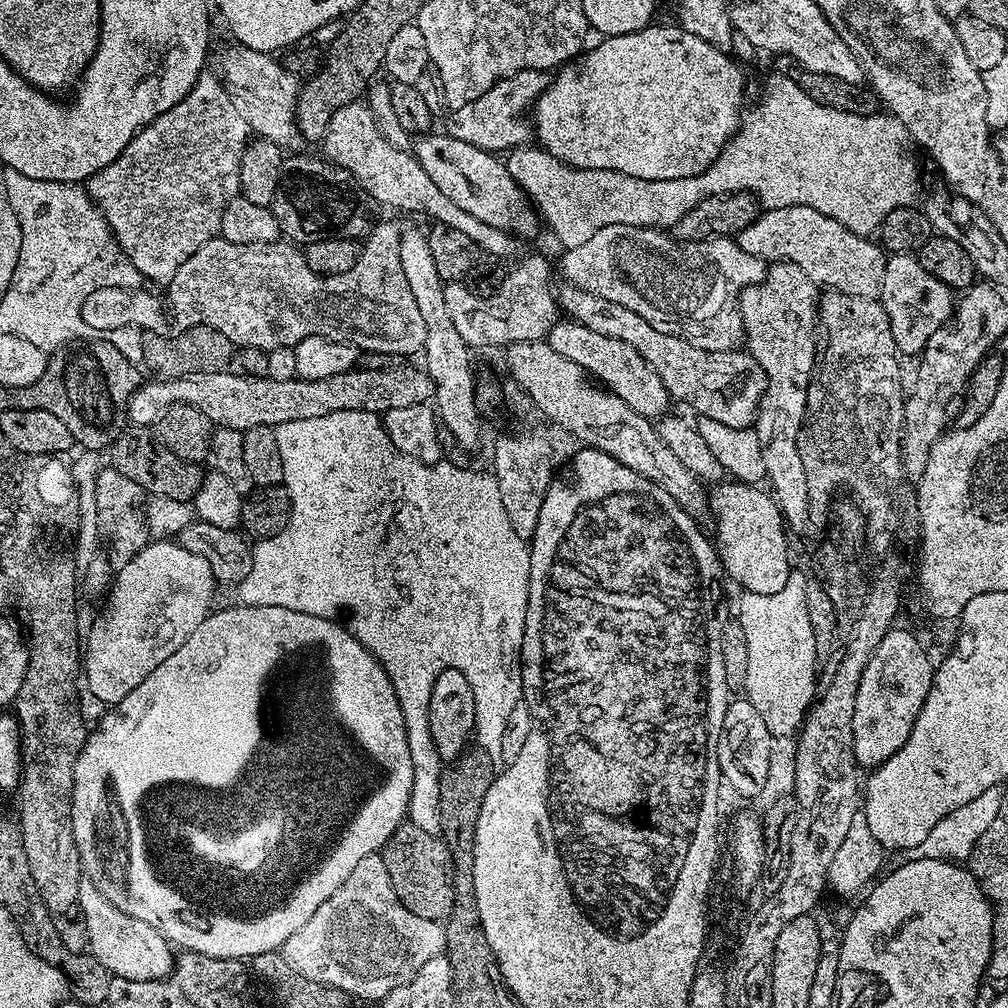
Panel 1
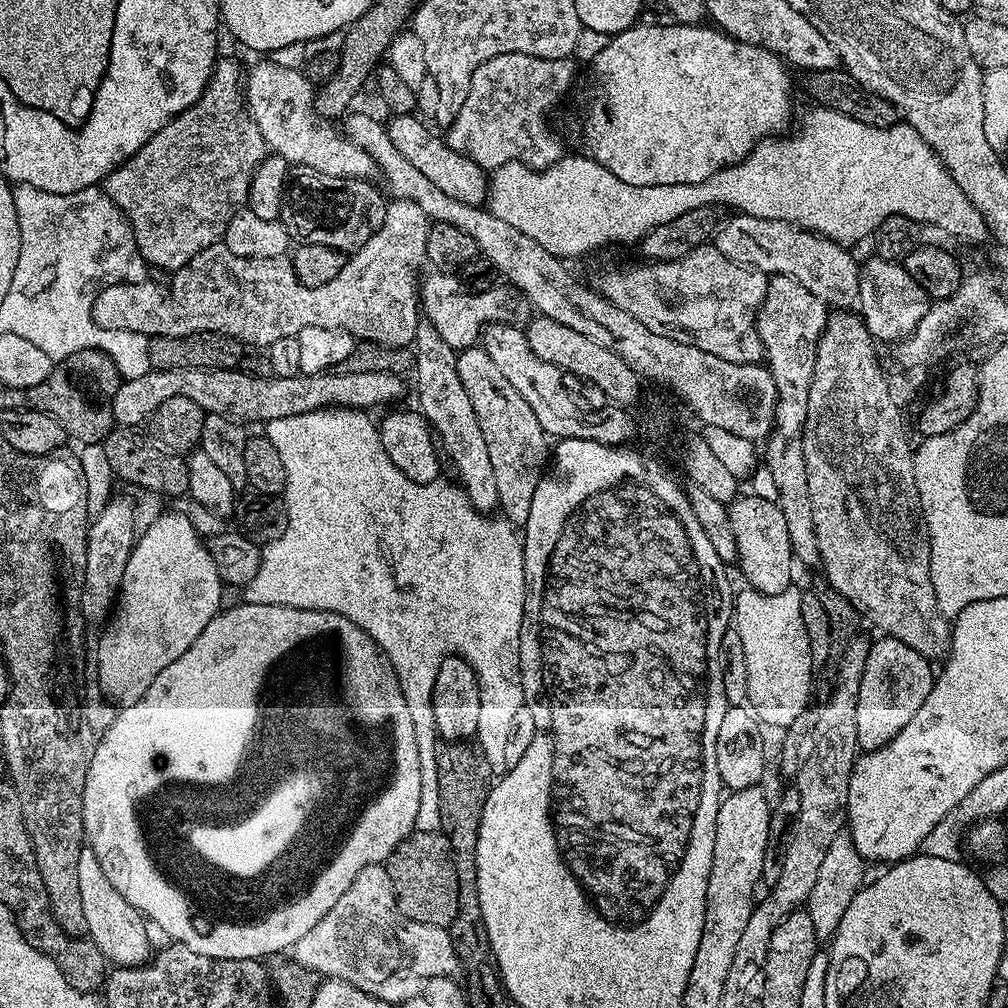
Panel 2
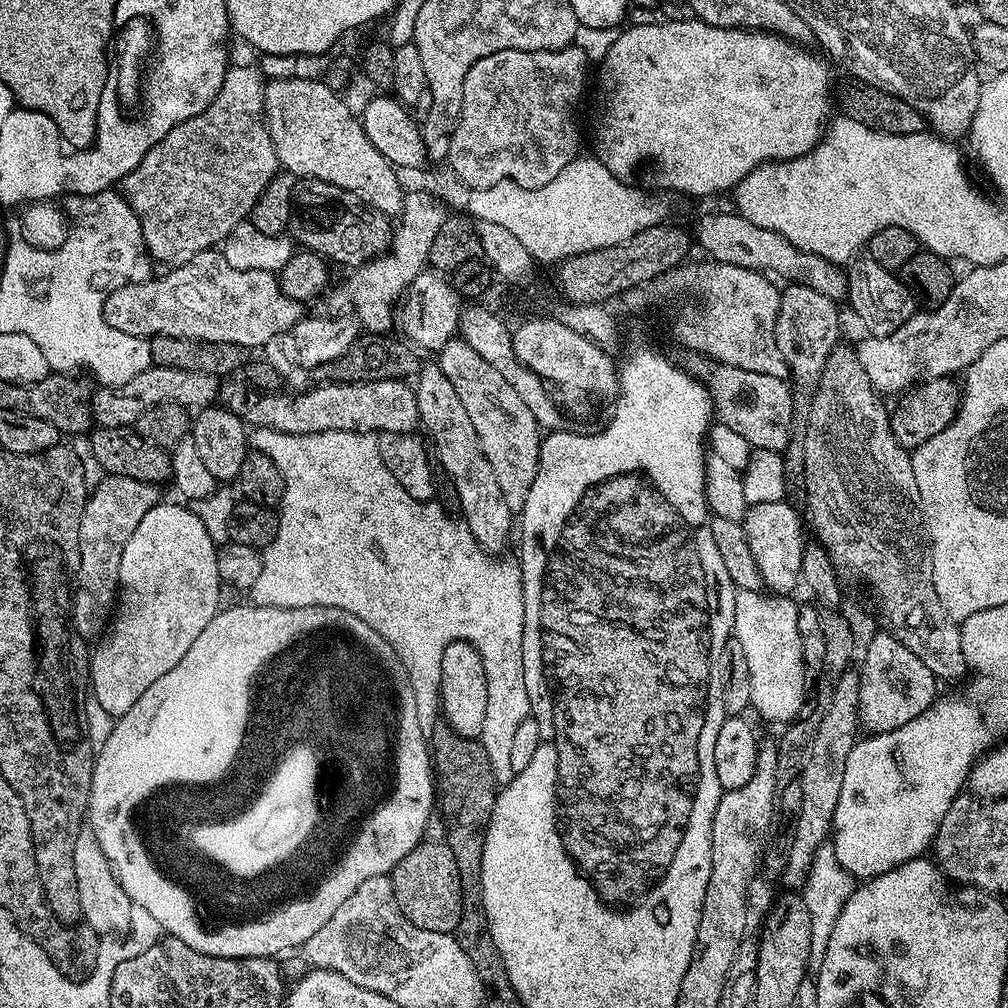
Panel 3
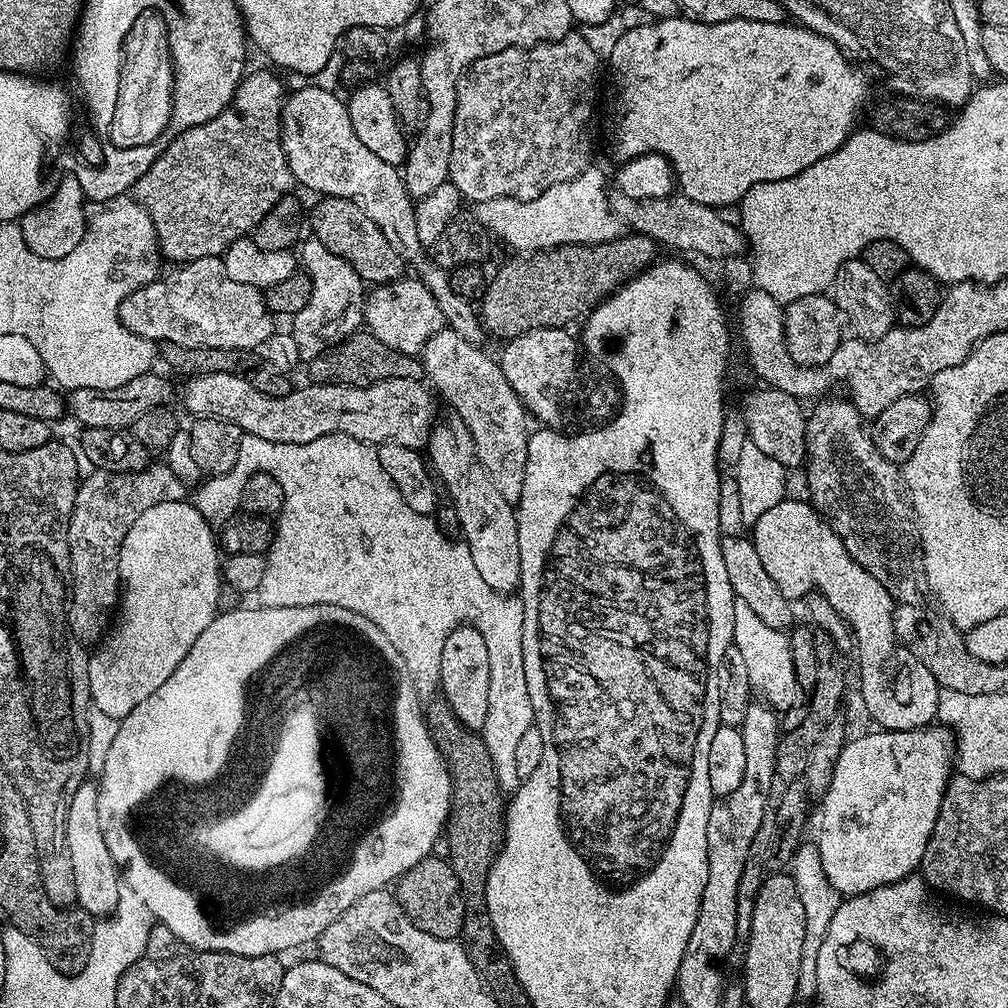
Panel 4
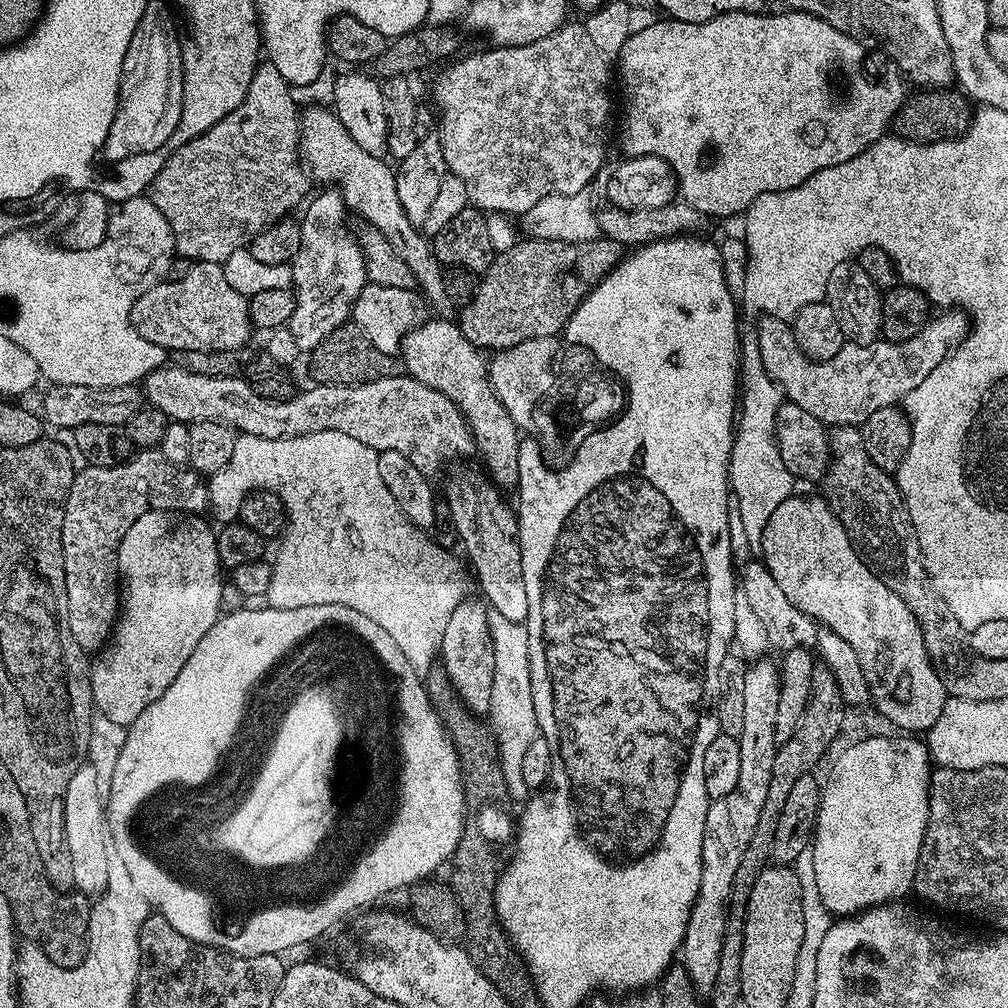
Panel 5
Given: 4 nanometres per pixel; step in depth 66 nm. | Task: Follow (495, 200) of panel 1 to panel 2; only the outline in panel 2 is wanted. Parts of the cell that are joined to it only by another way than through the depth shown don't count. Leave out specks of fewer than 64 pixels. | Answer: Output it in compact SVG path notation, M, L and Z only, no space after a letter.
M393 115L391 119L392 121L387 121L386 129L394 150L398 150L398 154L402 154L402 158L406 158L406 162L410 162L414 170L426 174L426 178L430 178L430 182L434 182L434 186L438 186L442 194L450 194L450 198L458 198L458 202L479 206L489 199L490 180L485 169L478 167L470 158L455 152L443 135L435 136L423 124L425 121L419 115Z

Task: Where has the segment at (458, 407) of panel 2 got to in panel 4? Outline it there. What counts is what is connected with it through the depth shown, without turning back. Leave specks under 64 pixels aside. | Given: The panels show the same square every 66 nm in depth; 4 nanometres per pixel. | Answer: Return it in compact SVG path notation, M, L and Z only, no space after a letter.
M448 414L444 424L440 423L433 423L426 445L426 456L430 461L431 471L438 477L443 491L445 488L452 499L456 520L464 531L463 543L468 545L470 558L474 566L478 566L478 574L482 574L486 584L494 591L515 593L520 586L516 508L506 502L506 498L502 498L501 492L495 488L494 482L490 482L486 466L482 466L478 450L474 450L474 438L466 422L455 414Z

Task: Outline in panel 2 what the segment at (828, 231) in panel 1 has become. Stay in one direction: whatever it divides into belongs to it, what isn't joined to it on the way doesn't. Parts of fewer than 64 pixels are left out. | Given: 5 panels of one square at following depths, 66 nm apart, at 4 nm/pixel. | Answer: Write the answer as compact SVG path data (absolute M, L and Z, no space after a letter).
M734 214L726 224L721 223L714 236L714 247L734 262L747 268L757 268L772 276L792 276L810 294L836 310L848 310L860 299L861 265L849 249L835 244L817 232L809 232L797 224L787 224L774 218L754 218Z

